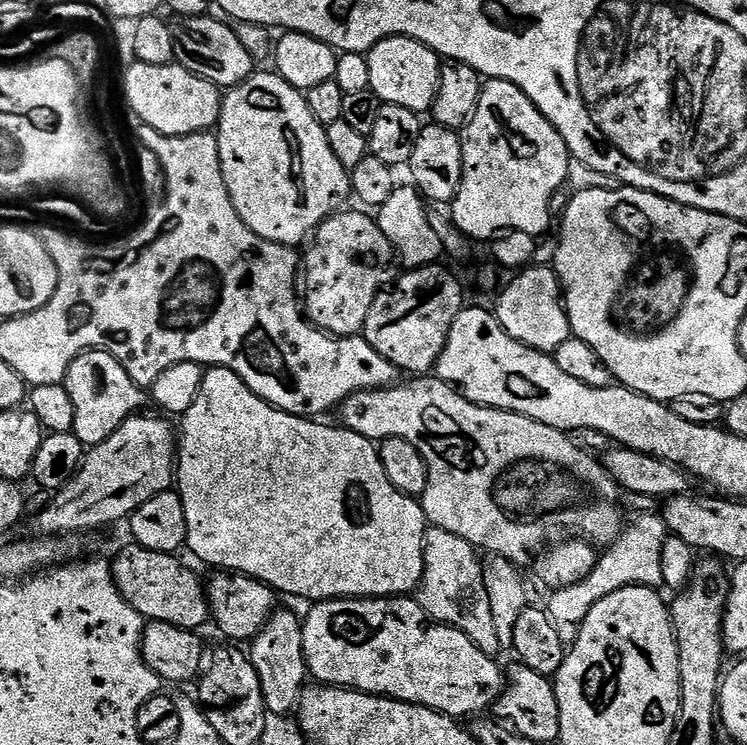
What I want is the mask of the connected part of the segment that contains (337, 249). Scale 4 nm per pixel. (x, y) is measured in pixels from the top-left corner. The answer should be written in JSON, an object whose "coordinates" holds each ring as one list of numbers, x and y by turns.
{"coordinates":[[367,211,344,212,335,214,322,221,307,245,308,253,302,256,302,284,308,289,302,292,302,308,307,319,311,320,321,332,329,336,359,336,363,333,366,314,370,314,370,306,374,306,376,293,385,287,384,279,394,264,392,243,382,234,379,223,372,220]]}

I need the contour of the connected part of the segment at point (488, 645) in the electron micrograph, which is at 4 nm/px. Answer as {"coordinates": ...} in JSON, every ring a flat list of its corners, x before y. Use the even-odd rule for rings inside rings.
{"coordinates":[[425,527,424,573,420,579,418,599,424,613,435,623,462,630,478,650,487,656,497,655,494,613,490,611,486,582,482,582,482,556,470,542,466,542,466,538,458,538,458,534,450,534,450,530]]}

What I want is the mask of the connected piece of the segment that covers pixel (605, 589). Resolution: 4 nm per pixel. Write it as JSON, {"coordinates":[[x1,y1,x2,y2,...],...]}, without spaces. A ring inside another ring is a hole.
{"coordinates":[[640,514,635,517,636,521,629,523,627,527,621,531,620,536,612,544,607,545,599,553,596,565,586,575,586,578,575,584,566,586,565,588,555,589,554,596,564,600,564,624,563,627,569,630,579,628,580,623,586,618,586,614,590,614,590,610,594,610,594,606,598,602,602,602,602,598,606,598,606,594,614,594,614,590,622,590,630,586,642,586,643,588,659,589,664,583,662,578,662,546,666,539,666,529,664,521,656,514]]}

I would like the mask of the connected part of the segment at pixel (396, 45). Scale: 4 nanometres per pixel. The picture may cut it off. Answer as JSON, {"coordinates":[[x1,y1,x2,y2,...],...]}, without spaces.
{"coordinates":[[388,36,366,55,370,66,370,91,380,99,381,104,406,106,406,110,417,114,431,113,442,67,441,57,433,48,409,36]]}

